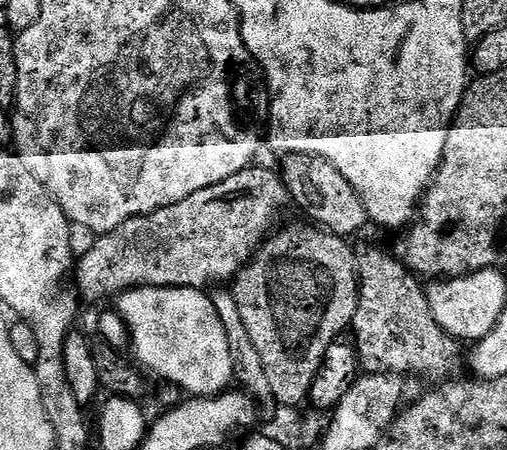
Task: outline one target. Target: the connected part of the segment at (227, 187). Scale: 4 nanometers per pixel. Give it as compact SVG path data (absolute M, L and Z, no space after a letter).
M250 166L243 169L239 174L231 174L231 178L227 178L223 182L219 182L215 186L207 186L203 190L199 190L195 194L191 194L187 198L183 198L183 202L175 202L166 208L155 210L146 216L136 216L127 222L123 222L123 226L119 226L115 230L98 235L97 240L93 246L76 261L73 279L75 278L77 286L76 291L80 293L86 300L105 300L116 298L122 292L127 292L131 288L200 288L202 290L208 289L208 284L212 286L221 286L226 282L232 281L237 273L245 267L246 264L252 261L257 254L257 249L265 243L267 237L278 227L279 221L277 219L281 216L281 211L285 207L290 207L291 201L289 199L289 191L285 189L285 183L281 181L280 175L276 171L273 172L269 168L257 168L258 166Z

